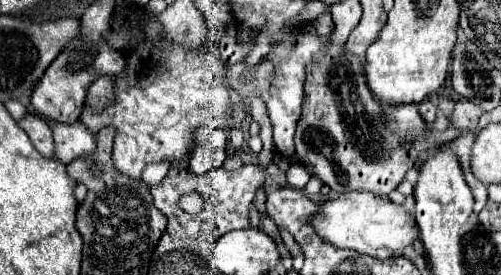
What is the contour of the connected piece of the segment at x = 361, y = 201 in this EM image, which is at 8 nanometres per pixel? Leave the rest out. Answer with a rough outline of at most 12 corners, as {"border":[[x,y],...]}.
{"border":[[387,196],[321,204],[315,232],[373,258],[403,256],[415,218]]}

